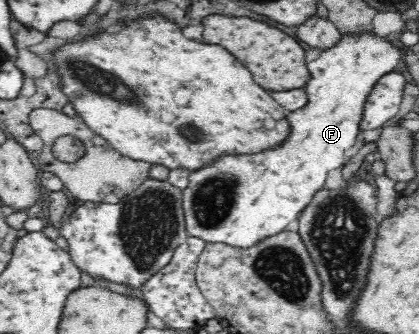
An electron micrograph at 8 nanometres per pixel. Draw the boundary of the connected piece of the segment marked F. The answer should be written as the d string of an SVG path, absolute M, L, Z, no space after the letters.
M373 33L353 34L342 35L339 45L322 52L313 63L307 64L311 73L304 86L308 103L297 111L287 113L291 124L290 137L281 149L249 157L219 157L219 163L213 167L197 169L189 174L188 185L182 189L182 208L188 235L202 239L205 243L223 243L247 249L283 232L311 203L315 193L323 189L329 171L345 163L345 152L353 147L360 133L362 111L370 91L381 77L393 72L400 57L399 49Z

